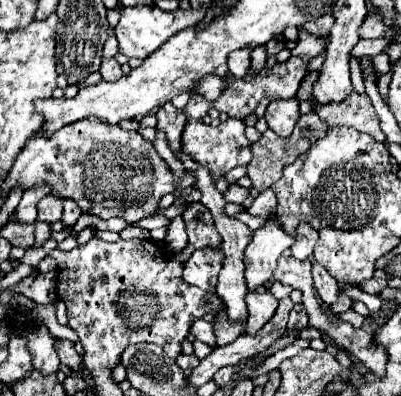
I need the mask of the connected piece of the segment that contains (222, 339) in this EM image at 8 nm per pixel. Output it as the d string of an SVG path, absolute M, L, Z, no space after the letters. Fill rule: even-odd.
M222 310L220 314L216 314L216 324L214 324L214 332L216 332L216 344L218 346L226 346L230 342L234 342L240 334L242 334L242 326L236 324L236 326L230 326L226 322L226 310Z

